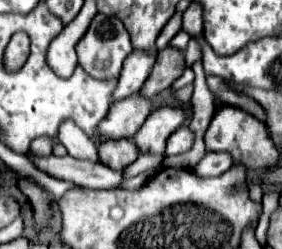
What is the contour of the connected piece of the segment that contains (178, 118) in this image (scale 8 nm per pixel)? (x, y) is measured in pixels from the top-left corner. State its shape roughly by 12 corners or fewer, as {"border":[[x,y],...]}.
{"border":[[182,106],[156,108],[134,142],[164,154],[166,140],[186,120]]}

